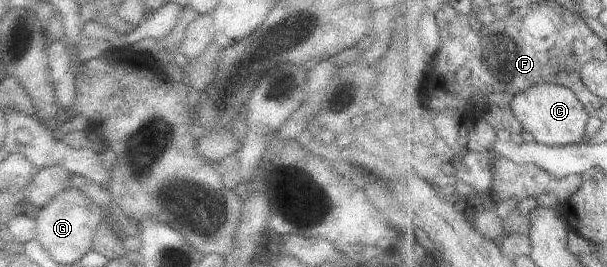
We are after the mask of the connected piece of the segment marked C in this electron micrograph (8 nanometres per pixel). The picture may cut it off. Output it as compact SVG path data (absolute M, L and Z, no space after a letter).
M542 83L511 96L510 103L523 129L531 133L536 142L556 147L585 141L584 133L591 115L573 89L560 84Z

